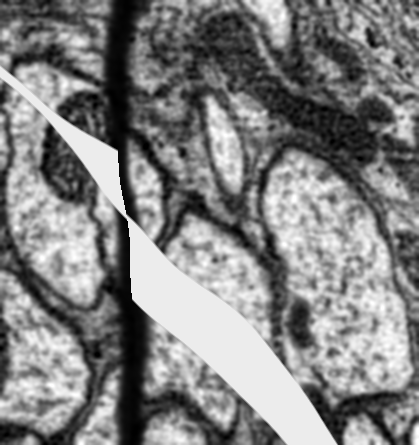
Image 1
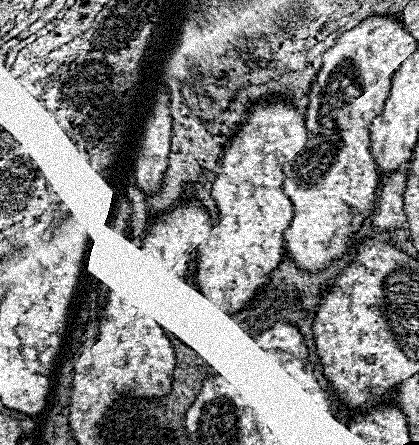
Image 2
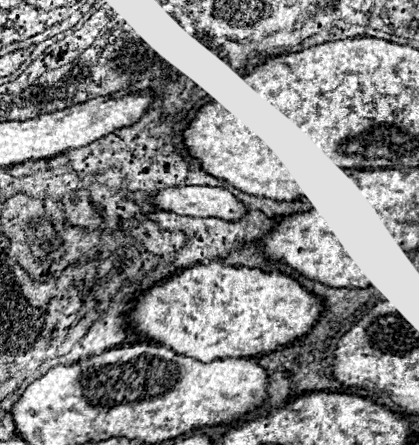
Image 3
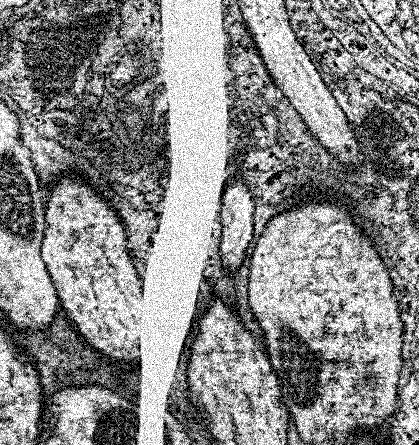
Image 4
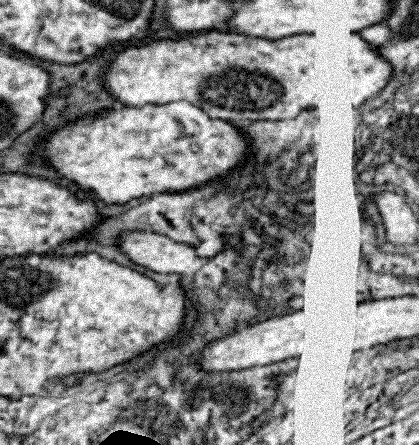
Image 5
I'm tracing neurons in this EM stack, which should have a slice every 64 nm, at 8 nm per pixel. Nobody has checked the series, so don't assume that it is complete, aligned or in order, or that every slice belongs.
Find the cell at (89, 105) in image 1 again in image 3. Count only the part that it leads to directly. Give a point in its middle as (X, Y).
(145, 396)

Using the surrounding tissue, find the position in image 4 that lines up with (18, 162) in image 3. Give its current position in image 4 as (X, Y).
(250, 32)

